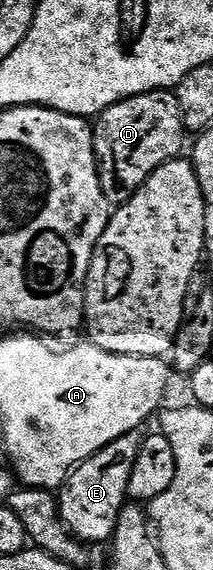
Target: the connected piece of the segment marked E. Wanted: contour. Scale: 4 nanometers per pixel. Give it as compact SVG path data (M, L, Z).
M140 431L128 432L123 434L123 438L115 438L115 442L103 446L103 450L77 467L61 485L59 515L78 540L90 546L101 544L104 540L105 543L112 541L119 514L127 503L131 470L135 466L135 458L139 458L142 439Z

